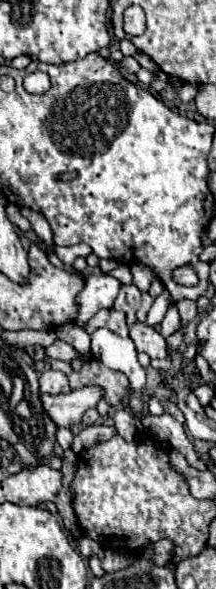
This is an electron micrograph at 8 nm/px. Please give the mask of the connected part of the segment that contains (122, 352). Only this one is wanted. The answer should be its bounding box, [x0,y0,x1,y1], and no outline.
[92,330,146,386]

